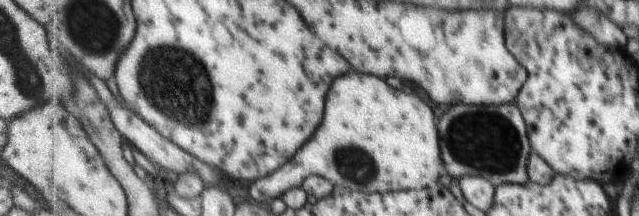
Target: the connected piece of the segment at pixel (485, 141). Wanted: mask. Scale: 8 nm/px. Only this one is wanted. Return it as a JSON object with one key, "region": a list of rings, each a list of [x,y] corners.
{"region":[[[453,105],[439,123],[441,151],[447,173],[456,179],[449,189],[459,195],[457,182],[465,176],[481,176],[496,187],[505,184],[525,185],[531,181],[528,172],[532,143],[529,141],[527,125],[521,109],[511,105]]]}

